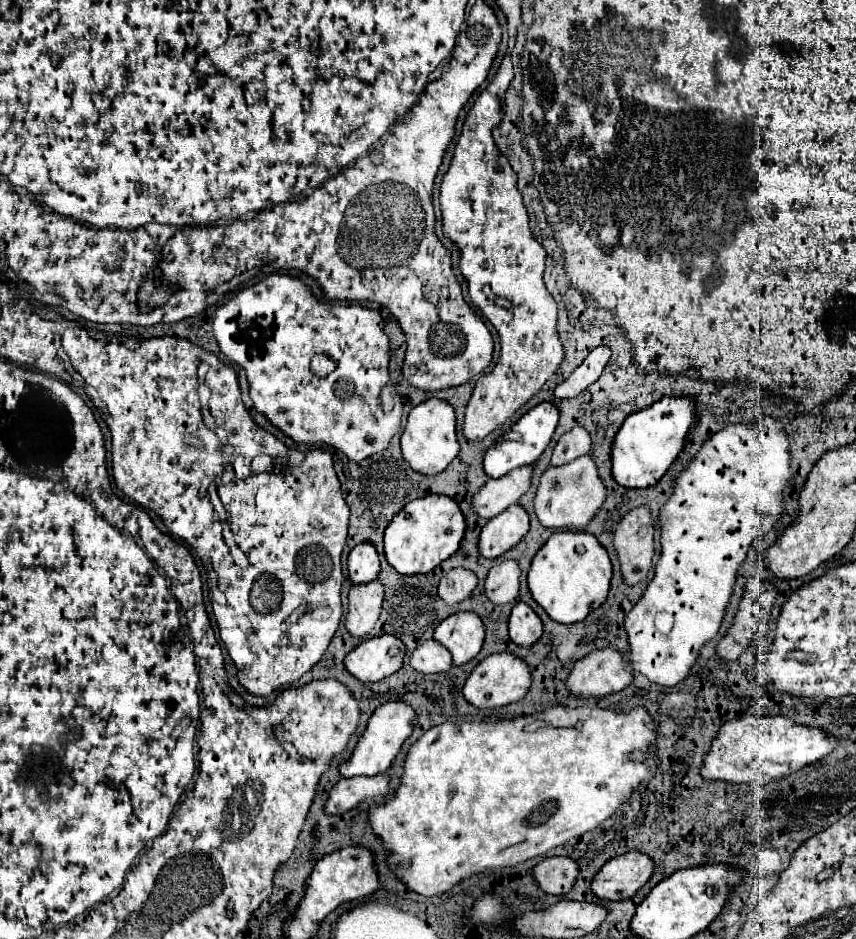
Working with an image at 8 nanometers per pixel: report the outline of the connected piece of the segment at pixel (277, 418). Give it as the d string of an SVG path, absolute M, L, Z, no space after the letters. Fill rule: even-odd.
M268 275L260 283L244 287L236 297L218 307L212 327L220 351L232 363L244 367L250 383L250 399L254 401L254 409L262 413L296 445L324 443L342 451L352 461L364 461L366 457L384 451L390 439L400 429L400 401L396 401L396 407L390 411L384 411L380 403L380 393L384 385L390 383L390 357L384 321L378 311L366 309L362 305L324 303L312 297L308 287L298 277ZM318 353L336 361L336 369L326 379L318 379L310 373L310 361Z

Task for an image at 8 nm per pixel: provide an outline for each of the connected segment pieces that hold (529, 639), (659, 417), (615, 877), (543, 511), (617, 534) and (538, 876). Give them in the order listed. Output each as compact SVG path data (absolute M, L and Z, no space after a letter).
M522 601L512 607L510 615L510 639L520 647L534 645L542 635L542 621L540 617Z
M666 397L648 409L628 415L612 441L612 479L628 489L654 485L682 451L690 427L694 427L694 421L694 403L684 397Z
M640 851L610 859L592 879L592 893L600 899L630 899L654 873L654 863Z
M578 457L572 463L560 465L560 467L548 467L542 477L540 485L534 497L534 511L544 527L584 527L594 513L602 507L606 499L606 487L602 487L602 481L598 477L598 469L594 461L586 457Z
M638 507L624 515L614 531L614 549L626 585L646 579L654 557L654 525L650 511Z
M546 857L532 869L532 877L544 893L566 895L578 877L578 863L570 857Z

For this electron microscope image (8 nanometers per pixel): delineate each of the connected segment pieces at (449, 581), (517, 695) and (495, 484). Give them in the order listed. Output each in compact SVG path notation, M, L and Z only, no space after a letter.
M452 569L438 583L438 597L446 605L456 605L468 599L478 585L478 579L468 569Z
M496 653L496 655L486 657L470 673L470 677L466 679L466 685L464 685L462 693L464 693L464 699L470 705L478 707L478 709L504 707L504 705L510 705L510 703L520 701L528 693L530 683L532 683L532 677L530 677L530 671L526 669L526 663L522 659L514 657L512 653Z
M532 467L514 469L502 479L488 479L484 487L472 497L472 509L482 519L492 519L510 505L514 505L530 487Z

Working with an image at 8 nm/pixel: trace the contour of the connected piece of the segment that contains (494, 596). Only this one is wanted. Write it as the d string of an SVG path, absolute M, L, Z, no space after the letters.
M502 561L496 563L486 581L484 593L494 605L506 605L518 597L520 587L520 567L516 561Z

